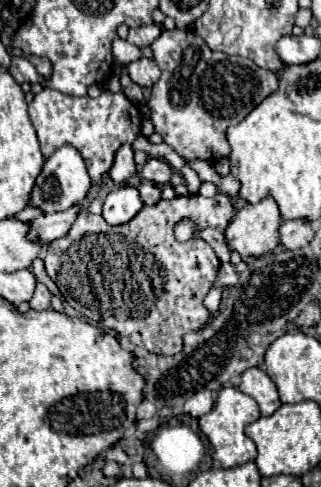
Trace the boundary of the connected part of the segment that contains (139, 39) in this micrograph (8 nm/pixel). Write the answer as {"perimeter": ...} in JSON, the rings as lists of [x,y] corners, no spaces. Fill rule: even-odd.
{"perimeter":[[[150,24],[150,26],[140,26],[140,28],[130,28],[130,34],[128,34],[128,42],[130,44],[136,44],[138,48],[144,48],[144,46],[150,46],[152,40],[156,40],[160,36],[162,28],[158,24]]]}

